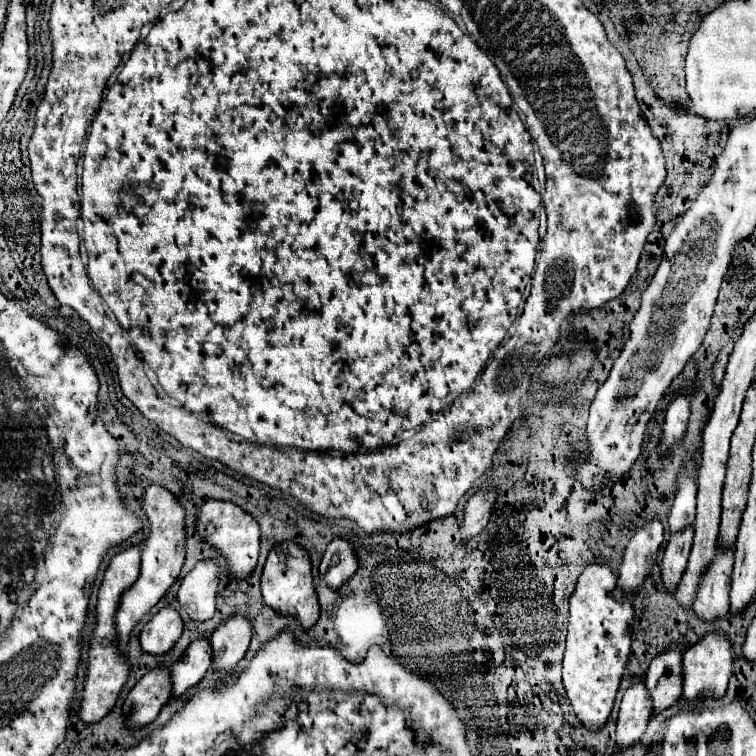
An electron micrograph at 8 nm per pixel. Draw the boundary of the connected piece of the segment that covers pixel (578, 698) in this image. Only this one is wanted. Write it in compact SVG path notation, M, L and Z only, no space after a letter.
M591 563L583 569L575 593L569 599L569 633L563 659L563 685L573 705L573 713L587 729L599 731L613 709L615 695L625 671L631 647L633 623L633 597L625 595L623 601L603 599L611 597L617 587L617 577L607 563Z

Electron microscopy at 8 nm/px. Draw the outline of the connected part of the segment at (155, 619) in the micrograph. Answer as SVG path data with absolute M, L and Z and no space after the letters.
M165 607L157 615L153 615L151 621L143 627L139 635L141 647L151 655L163 655L181 637L181 631L183 631L181 615L173 607Z

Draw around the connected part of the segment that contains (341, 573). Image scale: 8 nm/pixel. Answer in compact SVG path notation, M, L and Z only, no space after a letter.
M335 537L329 545L327 551L323 555L323 561L319 565L319 573L321 577L333 587L341 587L349 577L355 575L359 563L357 563L357 555L355 555L355 547L351 545L351 541Z

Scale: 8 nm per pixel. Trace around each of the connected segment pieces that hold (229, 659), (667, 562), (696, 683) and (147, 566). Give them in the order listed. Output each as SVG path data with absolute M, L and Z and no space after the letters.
M231 615L211 635L213 665L217 669L233 669L245 655L253 633L253 623L245 615Z
M687 527L685 531L671 535L665 547L665 555L661 561L661 581L667 587L667 591L675 591L683 577L691 551L691 541L693 541L693 527Z
M721 633L705 635L703 641L689 647L683 653L683 701L691 701L697 697L723 697L727 691L729 677L733 675L733 647L729 639Z
M151 485L143 497L143 509L149 517L151 531L147 535L147 541L141 547L141 575L135 581L131 589L125 591L121 597L121 605L117 609L117 633L119 633L119 645L121 649L127 647L129 633L135 627L135 623L165 595L165 591L175 583L179 577L179 571L185 561L185 509L177 501L177 497L159 485Z

